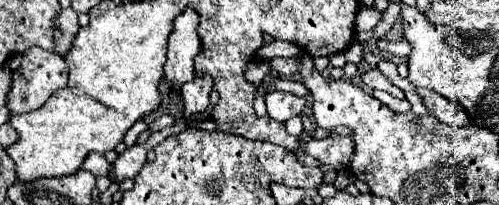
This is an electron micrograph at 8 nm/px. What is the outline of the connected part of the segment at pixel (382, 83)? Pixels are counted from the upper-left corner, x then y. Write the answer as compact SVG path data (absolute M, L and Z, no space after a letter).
M377 68L365 72L365 74L361 76L361 80L363 80L363 84L367 84L367 86L373 88L373 90L385 90L385 92L397 96L397 98L403 98L403 96L405 96L405 94L403 94L397 86L393 86L393 84L389 82L389 78L385 78Z

